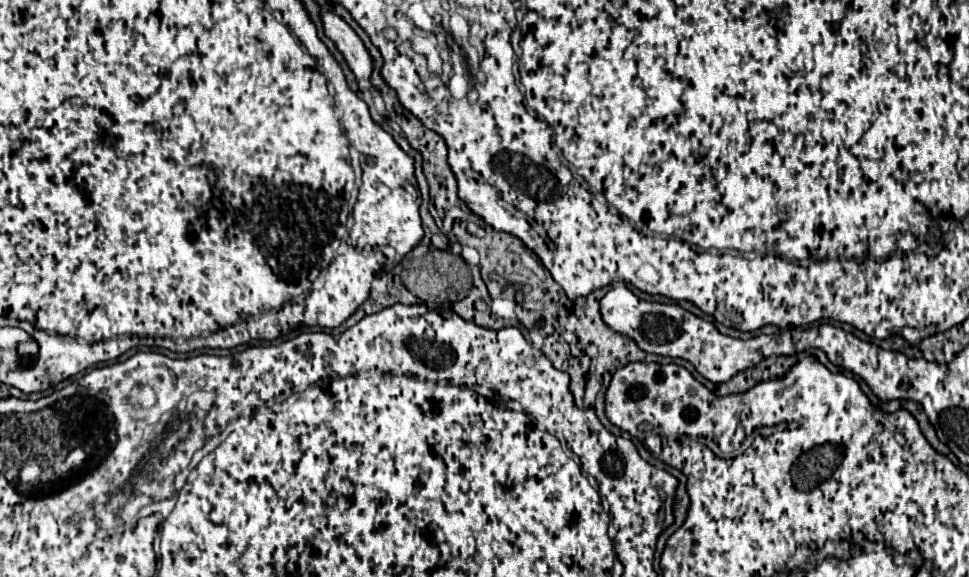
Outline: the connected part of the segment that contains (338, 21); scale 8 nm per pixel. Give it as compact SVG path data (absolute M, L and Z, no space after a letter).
M321 10L321 20L323 20L323 30L329 40L335 42L337 50L343 54L345 62L353 70L357 78L369 78L373 70L373 60L363 46L361 38L351 30L351 26L337 14Z

